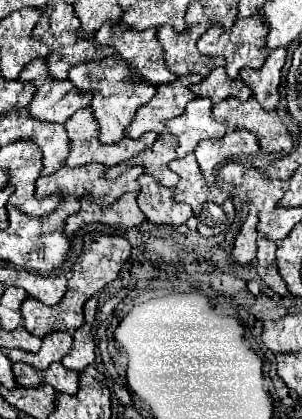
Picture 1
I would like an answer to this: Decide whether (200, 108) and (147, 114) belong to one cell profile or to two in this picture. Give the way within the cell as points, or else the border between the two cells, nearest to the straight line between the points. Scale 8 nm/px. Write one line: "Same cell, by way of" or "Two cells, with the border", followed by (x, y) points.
Two cells, with the border (165, 132), (166, 121), (169, 121), (170, 119), (175, 119), (176, 117), (183, 115), (186, 112), (187, 104), (190, 101), (193, 101), (197, 98)

